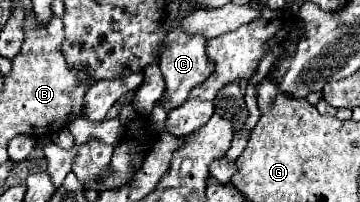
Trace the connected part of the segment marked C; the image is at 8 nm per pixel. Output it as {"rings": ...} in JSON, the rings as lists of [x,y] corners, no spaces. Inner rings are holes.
{"rings":[[[181,19],[173,25],[171,33],[167,35],[167,47],[161,55],[161,61],[159,61],[159,67],[161,67],[161,73],[163,73],[163,79],[165,79],[165,93],[169,97],[169,101],[165,101],[165,109],[173,109],[177,105],[181,105],[189,91],[203,83],[211,73],[213,73],[213,61],[209,61],[207,57],[207,51],[205,51],[205,43],[207,43],[207,37],[201,37],[201,35],[189,35],[185,33],[185,29],[181,29]]]}

